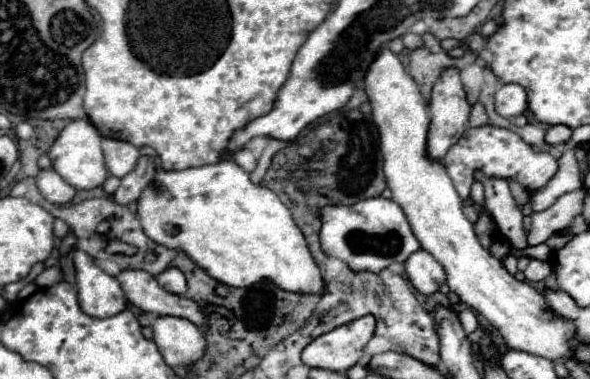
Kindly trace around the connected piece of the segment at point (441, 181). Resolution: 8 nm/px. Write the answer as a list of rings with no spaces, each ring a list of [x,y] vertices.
[[[388,48],[380,50],[376,62],[372,62],[368,78],[364,78],[364,90],[372,104],[372,120],[380,130],[384,176],[392,190],[392,200],[404,210],[420,248],[428,250],[444,266],[450,290],[456,292],[468,308],[476,310],[496,326],[508,348],[548,360],[574,360],[574,322],[556,316],[540,292],[536,292],[528,282],[520,282],[508,274],[504,264],[480,246],[444,166],[428,160],[426,132],[430,118],[426,102],[400,58]]]

